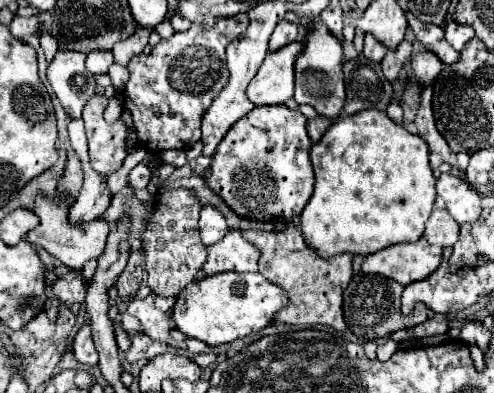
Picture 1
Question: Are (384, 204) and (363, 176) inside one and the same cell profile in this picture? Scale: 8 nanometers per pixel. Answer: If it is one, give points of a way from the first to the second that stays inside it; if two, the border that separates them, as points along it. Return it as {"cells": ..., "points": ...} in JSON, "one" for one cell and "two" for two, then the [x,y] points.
{"cells":"one","points":[[371,193]]}

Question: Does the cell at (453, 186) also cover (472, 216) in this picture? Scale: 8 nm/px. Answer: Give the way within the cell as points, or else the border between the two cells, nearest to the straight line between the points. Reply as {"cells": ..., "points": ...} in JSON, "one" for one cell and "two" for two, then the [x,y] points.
{"cells":"one","points":[[463,199]]}

